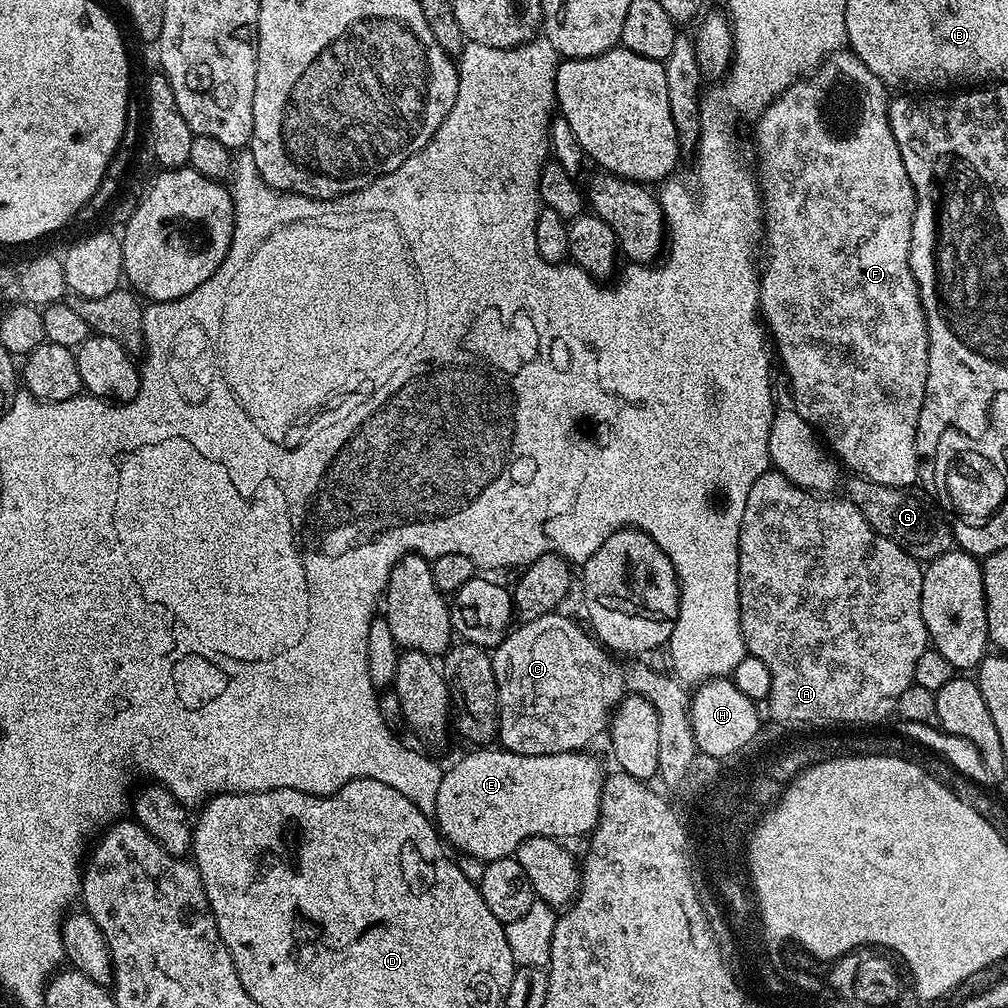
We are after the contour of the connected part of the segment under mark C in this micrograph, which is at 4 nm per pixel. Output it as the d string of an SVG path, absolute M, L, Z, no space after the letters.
M559 611L547 612L533 620L523 621L519 626L513 627L502 643L497 644L491 653L494 678L497 682L497 702L499 704L499 747L514 754L526 754L527 756L541 756L542 754L562 754L563 752L579 752L589 747L595 736L603 737L612 719L612 713L616 711L616 705L626 695L626 681L623 667L611 660L609 649L597 642L587 631L583 632L568 616L560 616Z

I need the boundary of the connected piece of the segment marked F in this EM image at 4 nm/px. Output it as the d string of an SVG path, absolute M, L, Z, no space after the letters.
M850 50L839 52L829 52L824 57L820 67L815 72L805 75L803 78L791 84L781 96L777 96L763 112L759 113L756 124L756 152L760 155L760 168L758 166L758 183L762 193L762 205L764 218L762 221L762 242L764 240L764 264L759 269L760 273L760 311L763 323L774 341L774 348L780 351L780 360L784 363L784 372L788 375L788 380L792 383L791 403L802 418L816 429L817 433L826 441L827 447L834 453L837 461L845 469L853 468L851 471L855 475L863 476L866 480L873 480L882 486L894 486L895 488L912 488L917 483L920 475L920 455L916 452L916 431L918 430L918 418L922 410L922 402L926 394L926 374L928 373L928 327L926 326L926 314L922 310L922 302L918 294L918 282L910 270L910 238L912 237L912 223L914 222L914 210L916 209L916 191L906 174L906 166L902 162L902 154L898 150L898 142L890 130L888 121L888 106L890 103L889 89L878 78L878 74L873 74Z

